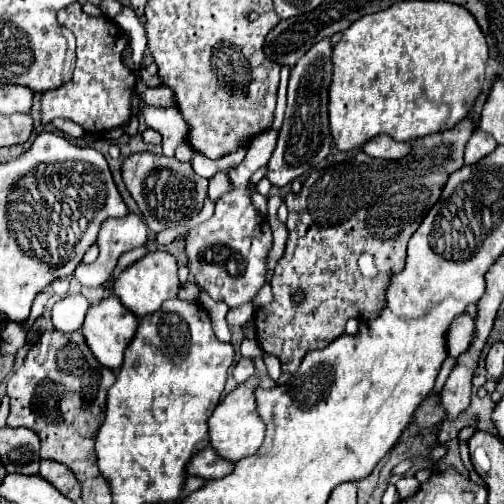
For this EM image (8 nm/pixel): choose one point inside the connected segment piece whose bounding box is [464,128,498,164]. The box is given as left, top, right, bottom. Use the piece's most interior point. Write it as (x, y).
(480, 145)

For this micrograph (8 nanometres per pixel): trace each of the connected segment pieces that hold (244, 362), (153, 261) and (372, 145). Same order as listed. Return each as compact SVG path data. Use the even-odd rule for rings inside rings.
M240 358L238 362L236 362L236 366L234 366L234 370L232 370L232 376L234 376L234 380L240 384L240 382L244 382L248 376L252 376L254 374L254 364L252 364L252 360L250 358Z
M148 252L144 258L140 258L136 264L126 268L114 282L114 294L120 298L120 302L132 310L138 318L148 316L150 312L156 312L162 308L162 304L170 298L176 298L180 290L178 280L178 262L170 252Z
M374 136L362 146L362 150L372 158L402 158L406 152L410 152L410 144L396 142L390 136Z

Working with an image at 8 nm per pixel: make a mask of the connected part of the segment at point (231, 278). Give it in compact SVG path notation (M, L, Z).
M270 130L266 136L260 136L260 140L254 140L254 144L250 144L242 164L230 170L228 178L232 182L232 190L216 202L214 216L204 224L192 228L186 240L190 274L210 298L222 300L230 308L238 308L238 304L250 302L264 284L266 256L272 248L272 232L268 220L256 208L252 208L248 196L248 178L270 160L276 142L278 138L274 138L274 132Z

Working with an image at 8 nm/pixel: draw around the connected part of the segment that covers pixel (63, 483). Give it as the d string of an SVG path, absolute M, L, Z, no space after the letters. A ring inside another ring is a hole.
M42 460L42 464L40 464L40 476L44 480L48 480L54 488L58 488L58 492L62 492L72 502L76 502L80 498L82 486L80 486L80 482L76 480L74 472L68 466L58 464L54 460Z

